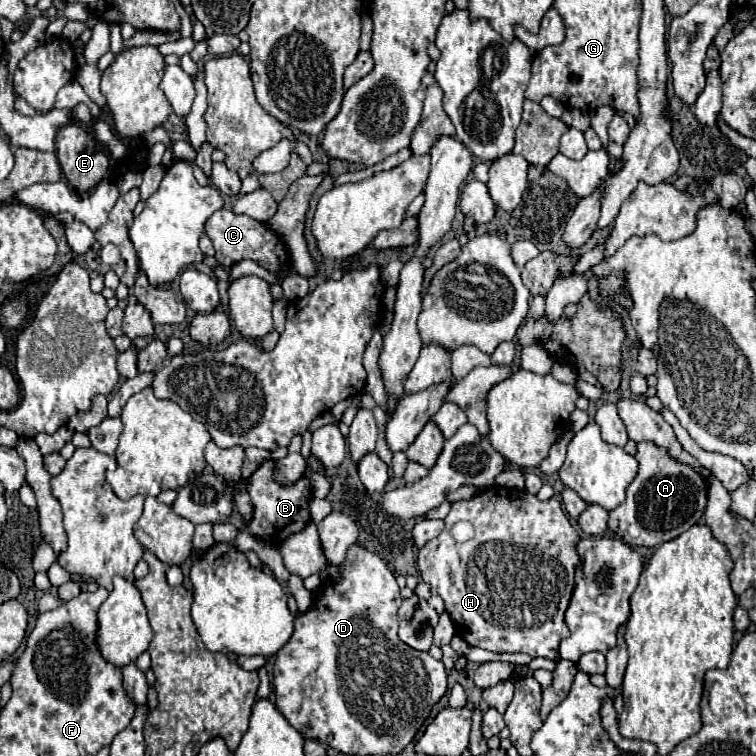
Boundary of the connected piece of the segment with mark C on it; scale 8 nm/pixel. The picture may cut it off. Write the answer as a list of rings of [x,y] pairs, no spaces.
[[[219,209],[217,213],[213,213],[213,217],[209,217],[205,229],[217,251],[215,259],[221,265],[231,267],[243,259],[251,259],[269,271],[279,271],[283,265],[289,263],[289,255],[283,241],[265,223],[253,221],[247,215],[235,215],[231,209]]]

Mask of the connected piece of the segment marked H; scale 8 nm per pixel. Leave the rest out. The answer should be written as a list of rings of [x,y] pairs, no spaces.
[[[493,485],[475,493],[471,499],[451,505],[445,517],[445,531],[419,551],[417,567],[421,581],[445,601],[457,635],[469,645],[493,653],[525,653],[533,659],[545,657],[557,661],[559,641],[569,635],[563,615],[573,591],[573,571],[577,565],[573,545],[577,541],[579,533],[555,497],[539,501],[531,493]]]

